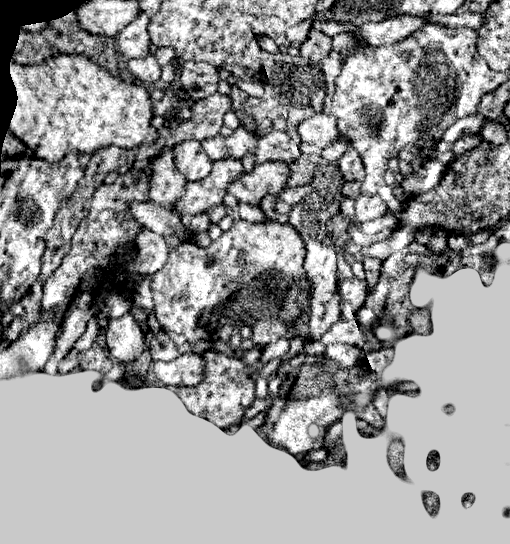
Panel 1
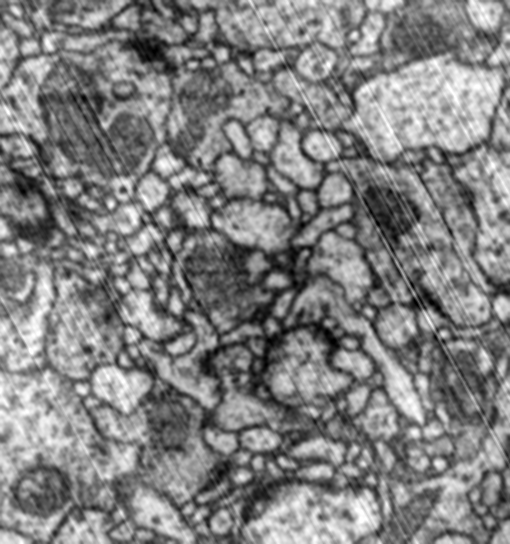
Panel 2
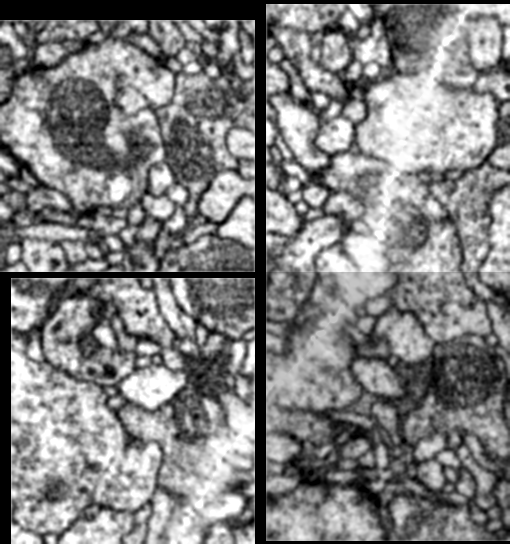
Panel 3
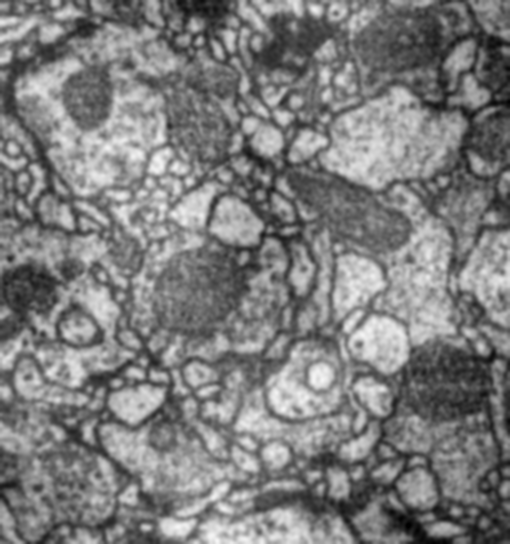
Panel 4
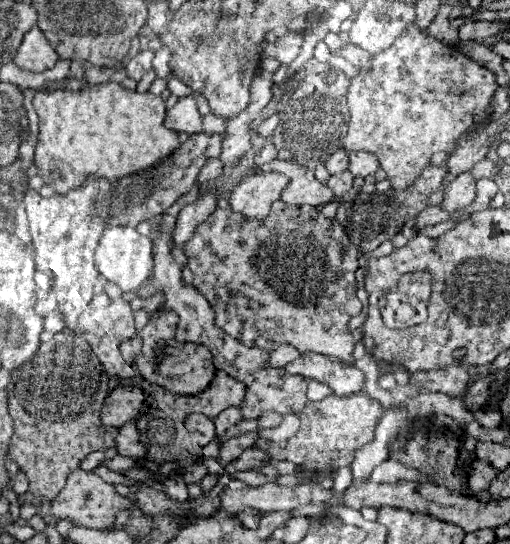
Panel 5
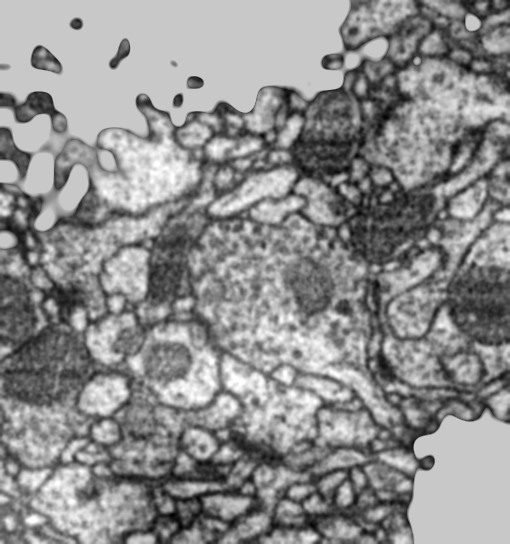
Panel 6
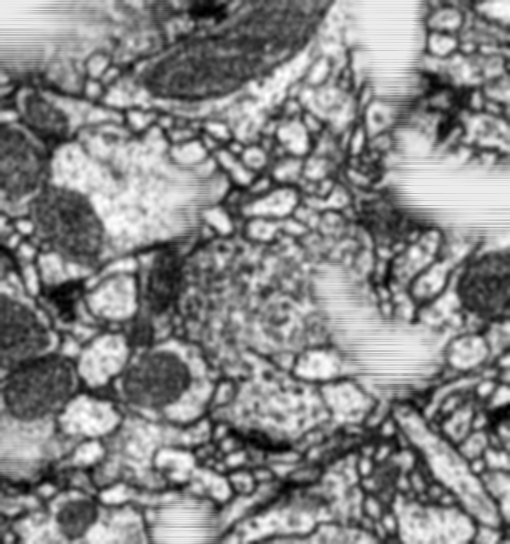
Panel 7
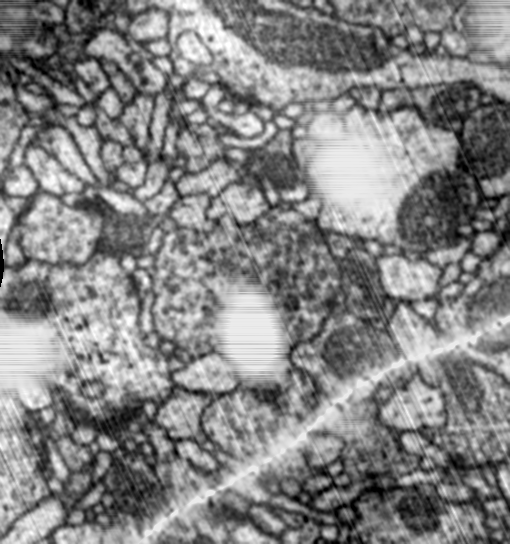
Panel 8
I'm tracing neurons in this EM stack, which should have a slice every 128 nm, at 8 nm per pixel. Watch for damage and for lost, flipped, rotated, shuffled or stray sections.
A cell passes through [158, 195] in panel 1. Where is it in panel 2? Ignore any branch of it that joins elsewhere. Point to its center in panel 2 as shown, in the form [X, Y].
[334, 190]

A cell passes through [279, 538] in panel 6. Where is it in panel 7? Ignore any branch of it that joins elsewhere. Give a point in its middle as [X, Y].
[336, 497]

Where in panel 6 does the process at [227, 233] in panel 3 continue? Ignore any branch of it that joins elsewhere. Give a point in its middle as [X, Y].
[271, 212]

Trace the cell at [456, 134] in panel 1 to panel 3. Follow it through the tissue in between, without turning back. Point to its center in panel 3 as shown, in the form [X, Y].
[6, 163]

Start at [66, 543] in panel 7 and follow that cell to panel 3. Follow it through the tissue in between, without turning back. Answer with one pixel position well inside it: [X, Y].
[430, 474]

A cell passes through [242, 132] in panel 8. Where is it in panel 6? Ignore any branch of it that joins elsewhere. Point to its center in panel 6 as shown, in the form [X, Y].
[223, 148]

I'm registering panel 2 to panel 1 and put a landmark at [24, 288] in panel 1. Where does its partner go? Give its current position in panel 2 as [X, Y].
[492, 270]

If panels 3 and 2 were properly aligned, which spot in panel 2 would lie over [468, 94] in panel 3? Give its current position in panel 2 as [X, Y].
[464, 82]

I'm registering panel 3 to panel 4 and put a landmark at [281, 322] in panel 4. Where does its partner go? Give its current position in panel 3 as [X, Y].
[312, 297]

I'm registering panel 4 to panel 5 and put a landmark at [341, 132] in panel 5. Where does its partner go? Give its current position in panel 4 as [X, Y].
[172, 133]

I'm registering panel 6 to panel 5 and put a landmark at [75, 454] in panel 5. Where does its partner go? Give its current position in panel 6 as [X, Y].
[65, 440]

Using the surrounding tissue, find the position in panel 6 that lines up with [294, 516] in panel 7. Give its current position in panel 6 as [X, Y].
[288, 535]

